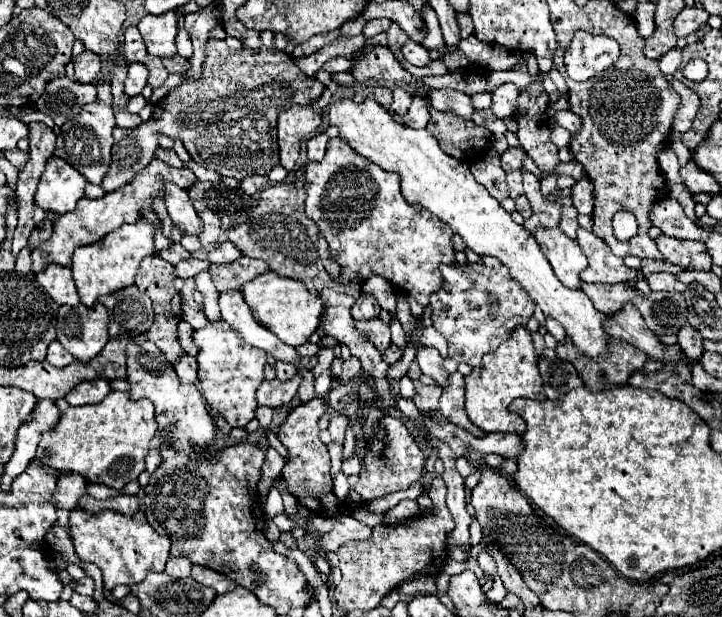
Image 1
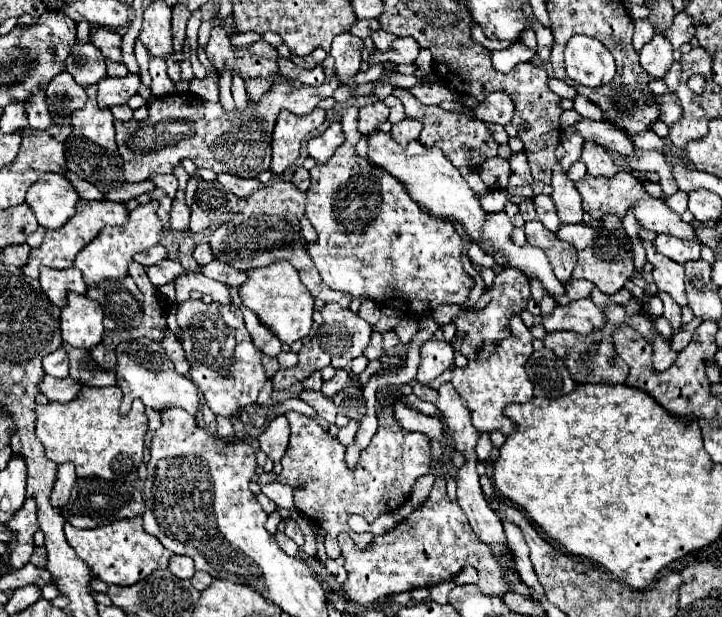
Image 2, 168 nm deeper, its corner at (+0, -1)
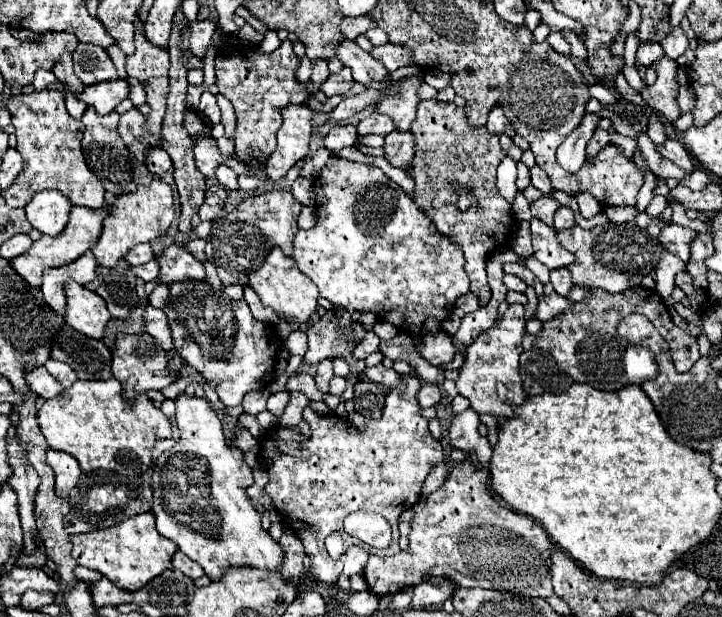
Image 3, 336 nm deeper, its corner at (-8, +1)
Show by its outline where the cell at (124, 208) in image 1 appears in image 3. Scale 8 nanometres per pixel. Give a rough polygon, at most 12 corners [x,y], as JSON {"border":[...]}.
{"border":[[72,207],[66,229],[10,261],[40,287],[44,269],[94,247],[106,209]]}

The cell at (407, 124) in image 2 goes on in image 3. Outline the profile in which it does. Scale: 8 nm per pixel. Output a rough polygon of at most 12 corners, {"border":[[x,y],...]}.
{"border":[[392,131],[384,137],[386,159],[404,169],[412,161],[412,133]]}

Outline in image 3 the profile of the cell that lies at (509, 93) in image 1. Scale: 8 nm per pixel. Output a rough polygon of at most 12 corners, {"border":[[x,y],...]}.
{"border":[[498,107],[490,111],[486,129],[492,135],[516,135]]}

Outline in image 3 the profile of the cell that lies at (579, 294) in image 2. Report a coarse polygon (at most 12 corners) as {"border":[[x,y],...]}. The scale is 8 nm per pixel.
{"border":[[552,269],[550,283],[558,295],[568,295],[572,281],[568,271]]}

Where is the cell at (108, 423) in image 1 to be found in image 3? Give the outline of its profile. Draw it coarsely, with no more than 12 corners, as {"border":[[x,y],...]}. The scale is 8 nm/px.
{"border":[[76,381],[38,425],[82,471],[142,475],[170,421],[120,381]]}

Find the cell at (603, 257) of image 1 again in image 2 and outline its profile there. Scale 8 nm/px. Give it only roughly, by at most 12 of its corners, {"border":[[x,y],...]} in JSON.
{"border":[[560,227],[578,263],[572,277],[616,293],[636,273],[622,233]]}

